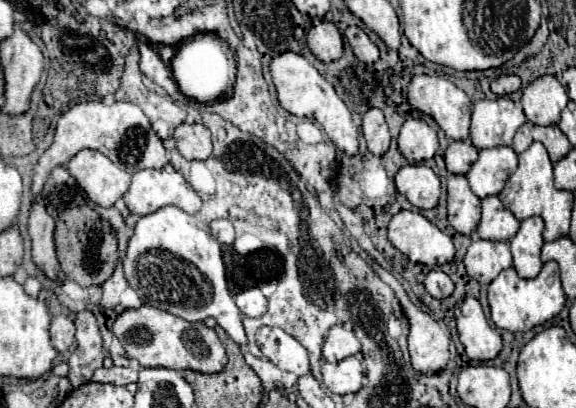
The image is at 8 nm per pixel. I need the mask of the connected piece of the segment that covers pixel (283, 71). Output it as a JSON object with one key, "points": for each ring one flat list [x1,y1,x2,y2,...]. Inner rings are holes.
{"points":[[281,53,271,61,271,77,277,89,277,99,281,107,297,117,309,117,323,125,327,137,335,143,335,147,343,149,347,155,359,153,359,137,357,127,351,119,351,111,347,105,337,97,333,85,303,57,297,53]]}

